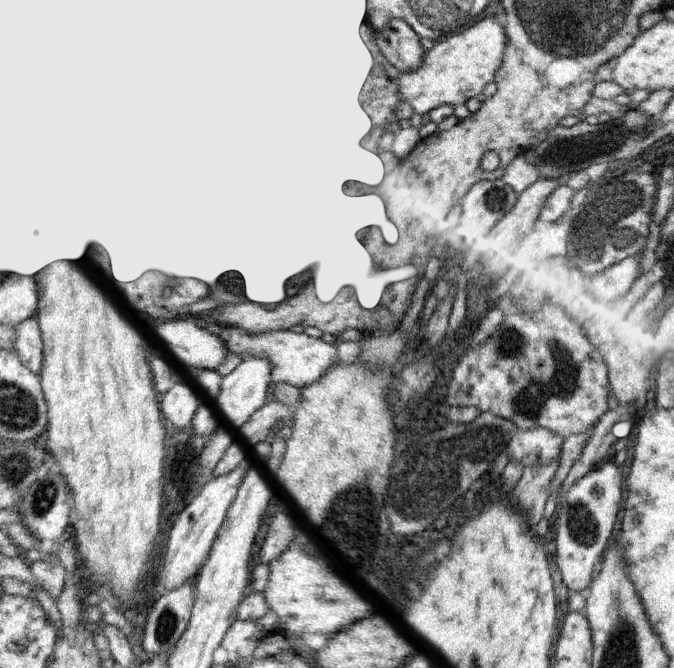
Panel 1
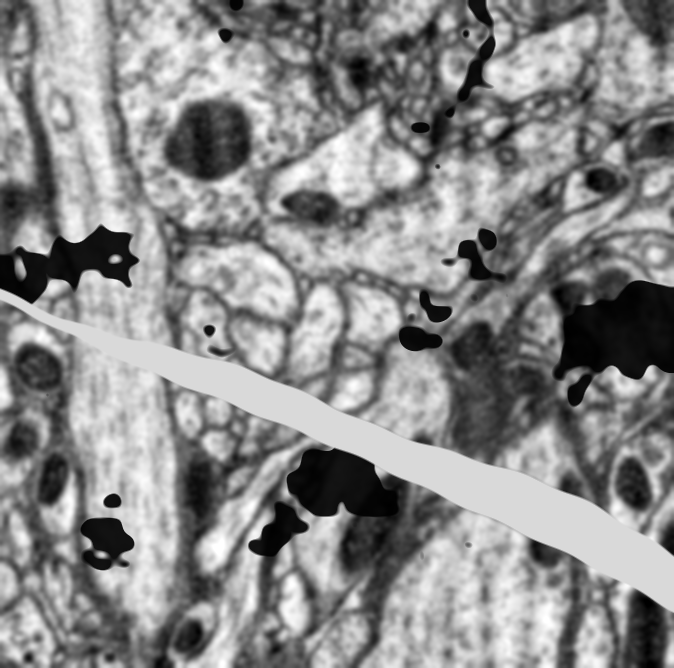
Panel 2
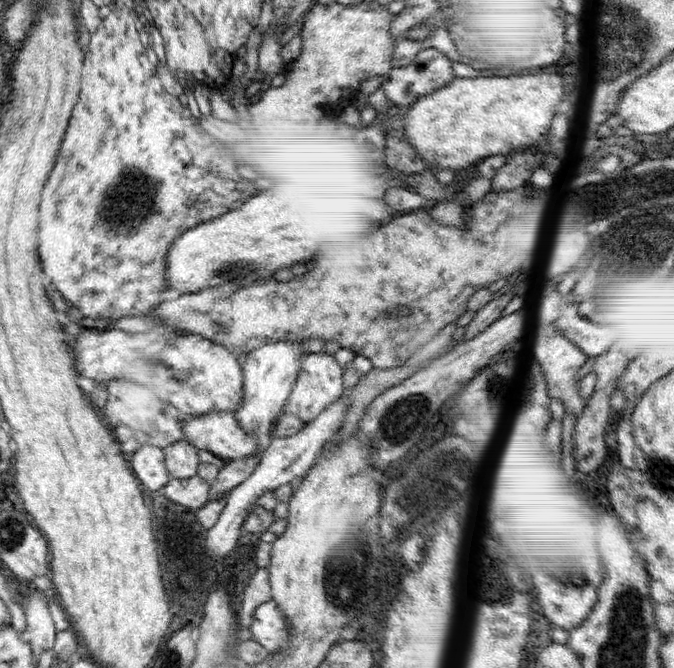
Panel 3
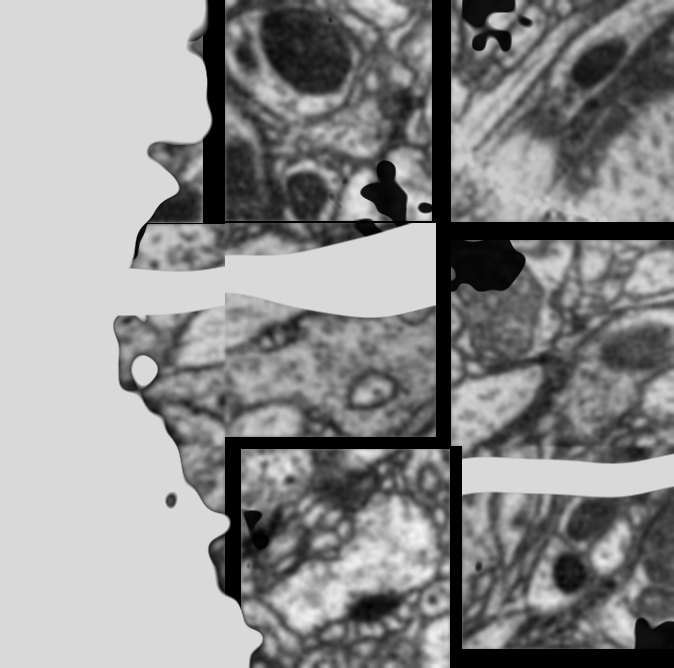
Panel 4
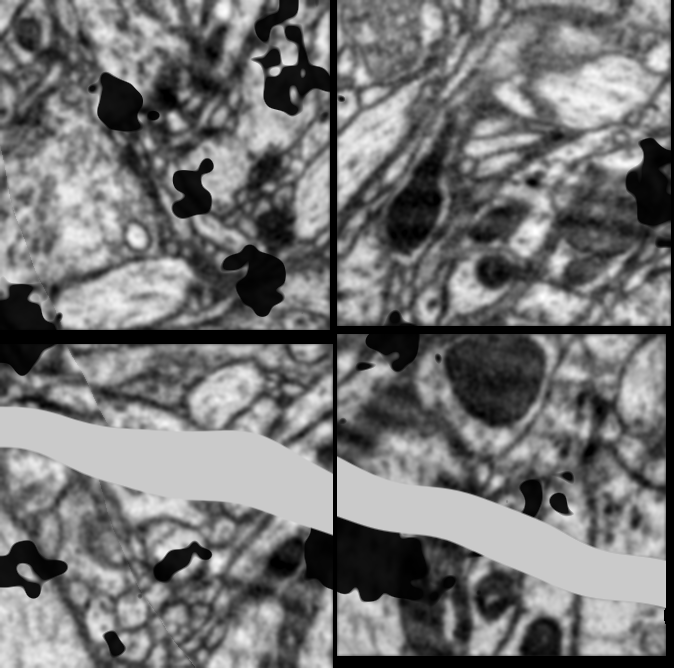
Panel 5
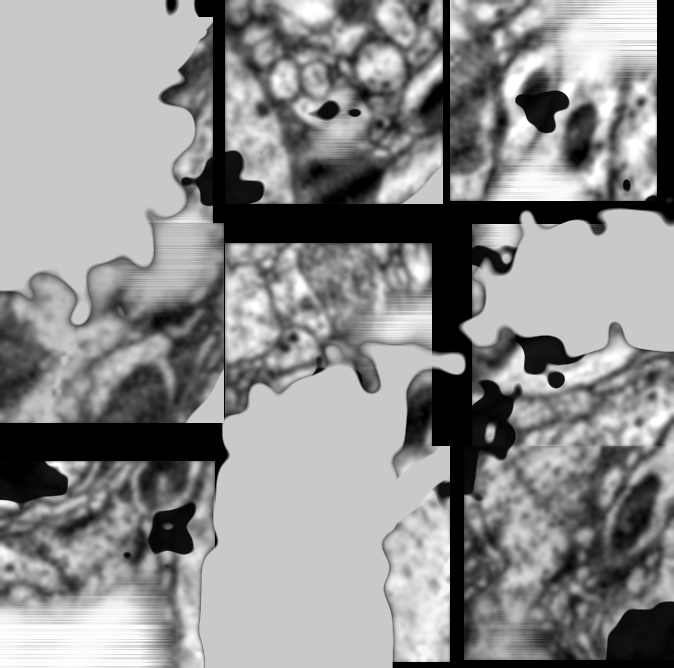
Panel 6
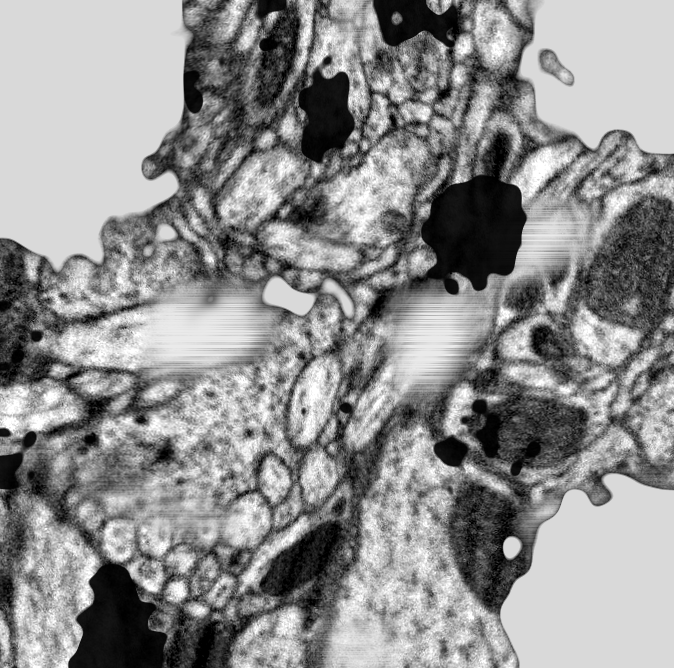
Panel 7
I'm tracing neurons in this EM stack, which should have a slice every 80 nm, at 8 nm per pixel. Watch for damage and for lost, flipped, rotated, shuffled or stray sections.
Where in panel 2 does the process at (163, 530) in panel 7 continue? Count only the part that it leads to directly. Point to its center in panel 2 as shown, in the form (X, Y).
(219, 410)

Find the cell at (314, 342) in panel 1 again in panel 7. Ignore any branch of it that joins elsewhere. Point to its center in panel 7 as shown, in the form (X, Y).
(318, 476)

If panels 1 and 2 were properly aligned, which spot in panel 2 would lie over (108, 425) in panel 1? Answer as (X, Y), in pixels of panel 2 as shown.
(126, 403)

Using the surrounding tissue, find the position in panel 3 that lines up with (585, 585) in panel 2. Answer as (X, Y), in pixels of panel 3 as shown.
(549, 630)

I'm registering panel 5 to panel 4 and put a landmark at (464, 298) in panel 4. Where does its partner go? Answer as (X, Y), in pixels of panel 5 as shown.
(353, 37)

